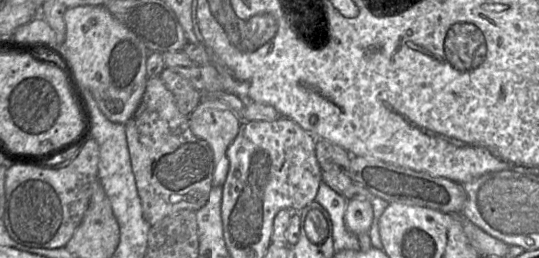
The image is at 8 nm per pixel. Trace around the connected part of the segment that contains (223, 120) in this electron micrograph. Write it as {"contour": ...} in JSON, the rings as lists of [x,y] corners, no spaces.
{"contour":[[[203,99],[189,115],[192,133],[205,140],[214,155],[212,186],[223,186],[228,170],[228,148],[236,138],[243,120],[225,105]]]}

